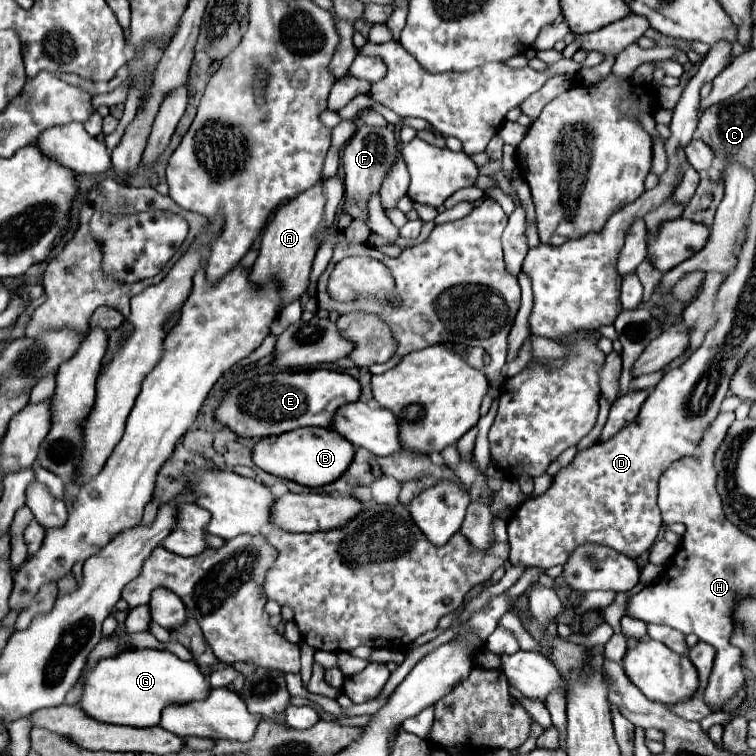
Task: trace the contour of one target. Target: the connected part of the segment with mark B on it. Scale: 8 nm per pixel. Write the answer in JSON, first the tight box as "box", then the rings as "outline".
{"box":[253,428,355,488],"outline":[[[297,428],[287,434],[269,436],[257,442],[253,460],[269,474],[295,480],[303,486],[317,488],[335,482],[353,462],[355,446],[331,428]]]}

